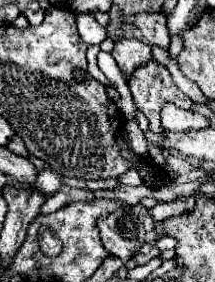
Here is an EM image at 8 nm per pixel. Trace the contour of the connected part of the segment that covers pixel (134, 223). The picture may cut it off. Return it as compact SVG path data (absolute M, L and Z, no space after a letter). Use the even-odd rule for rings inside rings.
M140 203L130 209L120 209L110 217L98 219L98 229L102 235L102 245L110 255L120 257L124 263L132 261L132 257L146 243L146 231L142 219L148 215L148 209Z

